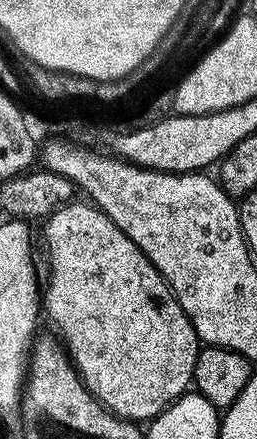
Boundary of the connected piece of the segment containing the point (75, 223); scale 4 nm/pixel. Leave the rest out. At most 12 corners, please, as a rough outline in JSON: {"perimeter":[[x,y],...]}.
{"perimeter":[[93,203],[45,220],[45,318],[120,419],[187,394],[200,340]]}

